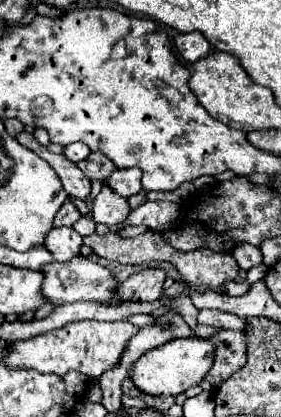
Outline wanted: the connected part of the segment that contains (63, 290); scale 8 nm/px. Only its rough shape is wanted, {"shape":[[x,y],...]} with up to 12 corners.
{"shape":[[80,255],[50,261],[42,295],[52,305],[122,303],[106,267]]}

